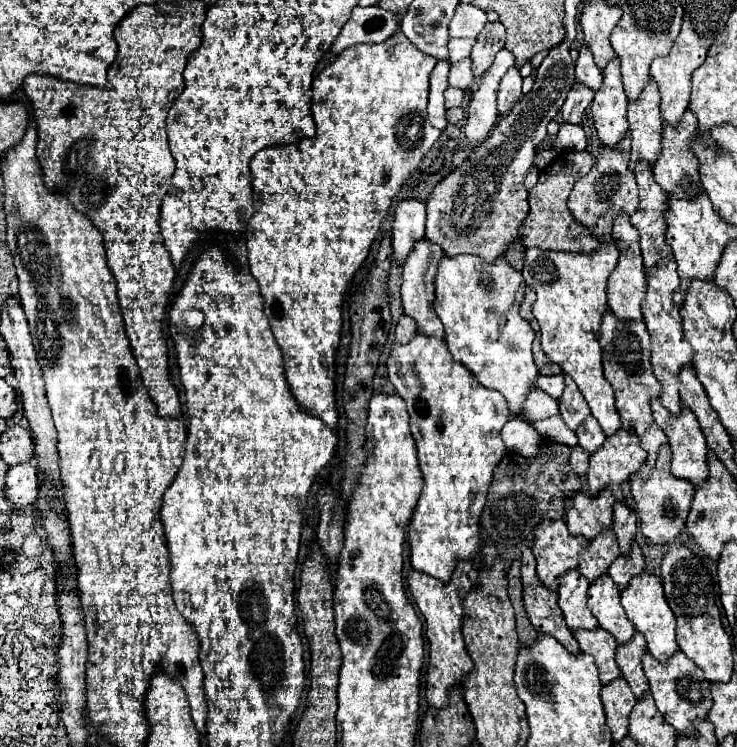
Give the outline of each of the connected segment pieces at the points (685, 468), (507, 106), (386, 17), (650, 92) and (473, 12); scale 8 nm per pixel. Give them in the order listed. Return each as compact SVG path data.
M652 398L650 402L650 408L654 412L654 420L656 424L666 432L668 436L668 444L672 448L672 474L676 478L684 478L688 482L692 482L694 486L698 486L700 482L706 480L708 476L708 466L706 466L706 438L698 426L698 420L696 416L692 414L690 408L682 406L680 410L680 416L672 416L672 412L668 412L660 402L658 398Z
M512 66L502 82L500 82L500 90L498 90L498 112L500 114L508 114L514 104L522 98L522 76L518 72L516 66Z
M356 6L348 22L344 24L340 36L334 40L330 52L340 54L348 46L354 44L376 44L392 36L400 26L400 18L392 16L388 10L382 10L380 6Z
M652 78L644 92L634 102L628 102L628 122L632 136L630 168L634 168L638 160L648 160L650 164L654 164L660 152L662 124L660 124L660 94Z
M458 4L456 14L450 22L452 38L476 38L486 24L486 12L472 4Z

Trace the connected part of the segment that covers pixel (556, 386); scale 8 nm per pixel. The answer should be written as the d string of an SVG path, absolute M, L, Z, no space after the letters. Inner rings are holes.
M558 374L558 376L538 376L534 386L544 390L550 398L558 400L564 392L564 378L562 378L562 374Z

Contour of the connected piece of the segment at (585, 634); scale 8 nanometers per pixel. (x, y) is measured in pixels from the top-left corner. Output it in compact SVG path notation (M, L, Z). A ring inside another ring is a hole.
M602 628L576 630L572 634L578 640L580 650L594 656L602 684L608 684L620 676L620 668L614 662L614 652L616 652L618 642L606 630L602 630Z

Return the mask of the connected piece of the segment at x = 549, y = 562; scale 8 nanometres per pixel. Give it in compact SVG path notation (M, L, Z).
M544 520L536 528L532 552L536 556L536 572L550 590L558 588L558 576L578 568L578 554L588 546L584 536L572 536L564 520Z

